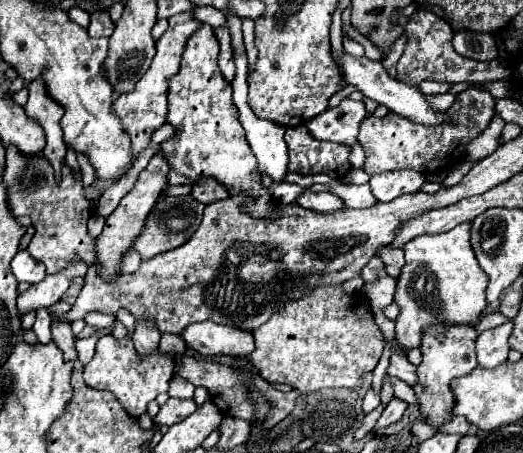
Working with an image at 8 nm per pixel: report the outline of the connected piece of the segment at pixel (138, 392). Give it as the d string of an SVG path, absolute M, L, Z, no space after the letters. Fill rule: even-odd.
M103 336L95 346L95 356L89 364L85 364L83 370L85 384L95 390L107 390L113 392L119 400L119 404L131 414L141 416L147 410L147 404L155 400L157 394L167 392L169 380L173 378L173 358L159 356L157 352L149 354L147 358L139 358L135 354L135 348L131 346L131 340L115 340L113 336Z

